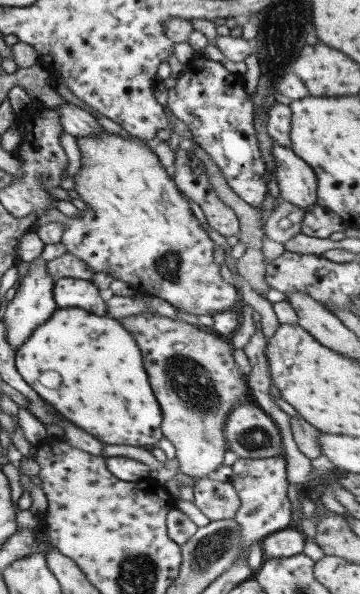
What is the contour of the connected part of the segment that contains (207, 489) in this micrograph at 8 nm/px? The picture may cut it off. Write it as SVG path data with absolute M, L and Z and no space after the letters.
M208 478L196 480L196 482L193 483L193 503L210 521L232 519L240 506L236 489L228 480L225 482L218 482Z

